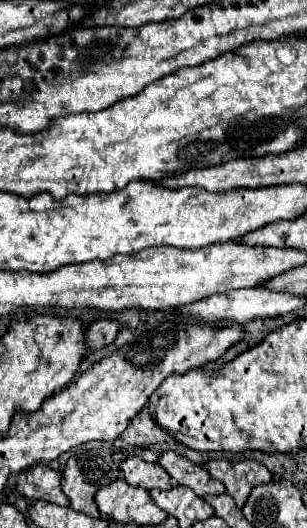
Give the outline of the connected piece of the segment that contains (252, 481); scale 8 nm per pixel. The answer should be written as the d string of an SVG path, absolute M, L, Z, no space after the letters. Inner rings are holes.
M228 459L208 461L208 471L212 473L212 477L220 479L226 485L226 493L232 495L238 507L246 503L254 487L272 481L272 473L254 459L242 459L238 463Z

